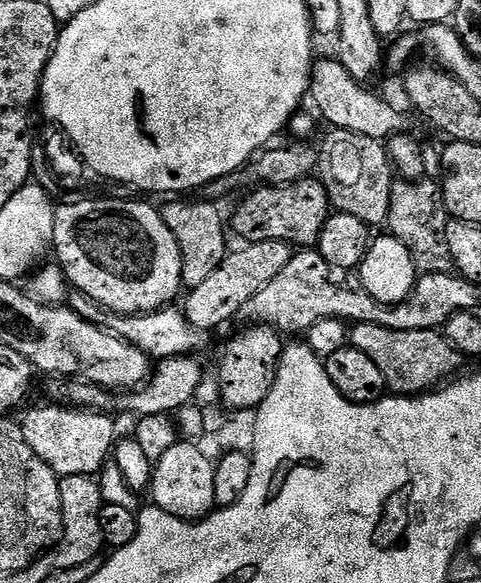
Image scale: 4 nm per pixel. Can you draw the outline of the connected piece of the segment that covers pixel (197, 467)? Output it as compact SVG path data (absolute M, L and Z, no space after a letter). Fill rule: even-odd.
M177 442L153 465L148 493L153 507L164 510L181 520L205 520L216 505L215 461L209 460L194 442Z

